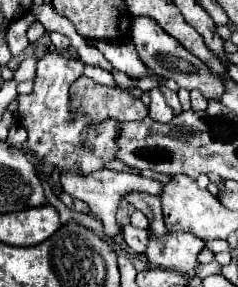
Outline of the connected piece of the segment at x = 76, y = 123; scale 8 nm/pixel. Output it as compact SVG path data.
M48 52L40 58L38 62L38 72L34 78L34 90L30 94L20 94L18 96L18 122L26 128L28 132L28 152L32 154L32 158L50 170L58 170L58 172L72 172L72 174L82 174L88 176L92 172L98 172L102 168L106 168L108 162L118 158L118 142L114 142L114 134L118 134L118 120L116 118L108 118L106 122L92 126L90 122L86 122L86 118L82 116L80 120L76 120L76 110L72 108L72 98L70 98L70 86L84 74L84 64L78 58L68 58L60 52Z

